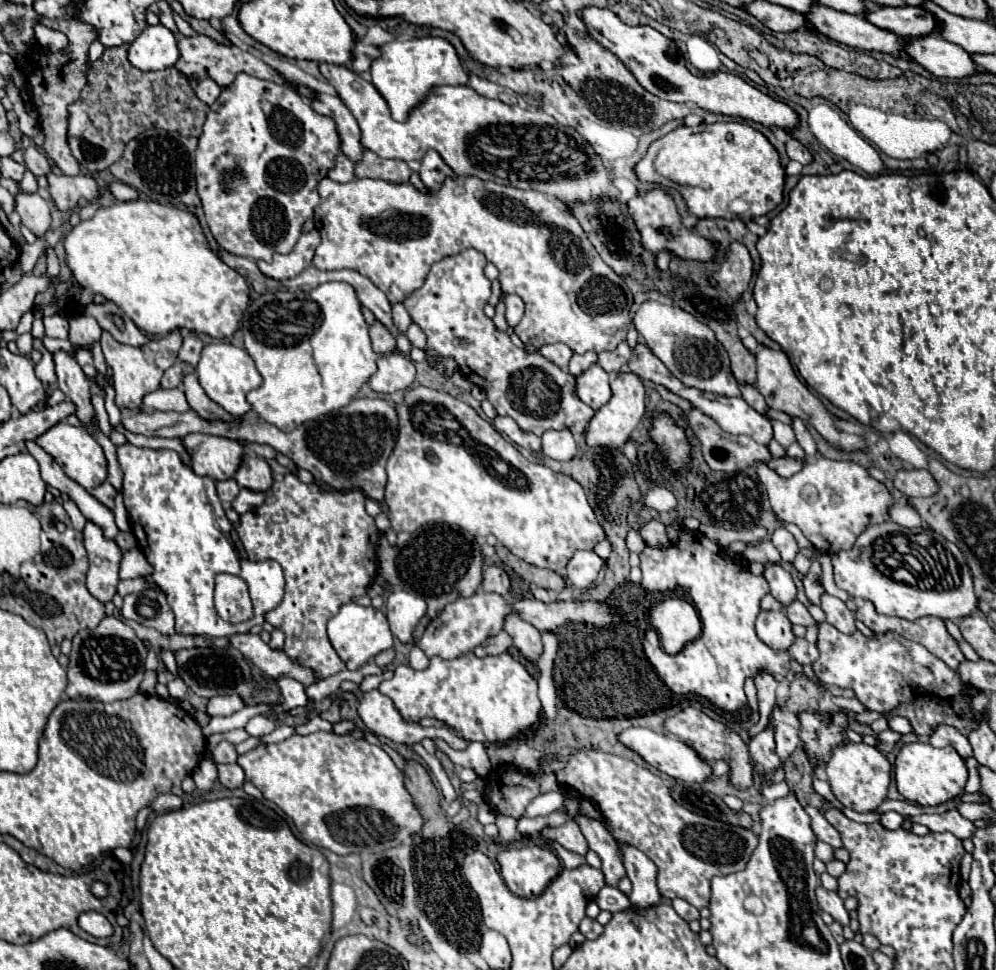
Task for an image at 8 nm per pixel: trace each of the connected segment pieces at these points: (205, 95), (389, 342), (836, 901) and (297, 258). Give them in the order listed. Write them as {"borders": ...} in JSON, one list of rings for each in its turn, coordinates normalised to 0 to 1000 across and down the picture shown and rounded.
{"borders":[[[[207,80],[207,82],[201,82],[199,91],[197,91],[197,99],[207,105],[207,107],[215,107],[215,103],[219,101],[219,97],[223,95],[221,89],[217,89],[217,85],[213,85],[213,80]]],[[[382,332],[371,336],[371,348],[373,348],[373,359],[378,365],[392,365],[398,361],[396,346]]],[[[825,913],[819,915],[819,926],[821,926],[821,932],[827,940],[831,940],[839,951],[843,951],[845,955],[851,953],[851,940],[847,936],[847,930],[845,926],[839,922],[839,920],[833,920]]],[[[319,237],[303,239],[299,252],[291,262],[275,262],[273,270],[259,270],[259,276],[265,285],[275,287],[275,289],[289,289],[299,285],[303,278],[313,274],[313,266],[317,260],[317,254],[321,252],[321,241]]]]}

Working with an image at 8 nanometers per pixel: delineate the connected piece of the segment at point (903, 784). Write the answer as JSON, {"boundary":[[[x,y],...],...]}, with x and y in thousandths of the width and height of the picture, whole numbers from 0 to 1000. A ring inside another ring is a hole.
{"boundary":[[[928,765],[910,767],[898,788],[898,800],[902,808],[902,816],[924,831],[942,831],[946,827],[952,827],[968,816],[970,804],[972,804],[972,792],[970,786],[956,773],[956,769],[950,771],[938,771]]]}

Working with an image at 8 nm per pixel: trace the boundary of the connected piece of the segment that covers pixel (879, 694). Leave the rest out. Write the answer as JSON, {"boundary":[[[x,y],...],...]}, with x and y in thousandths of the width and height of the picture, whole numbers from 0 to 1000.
{"boundary":[[[825,641],[821,668],[823,678],[815,685],[815,689],[825,703],[857,709],[861,722],[871,732],[894,732],[900,738],[912,740],[920,757],[932,759],[940,746],[954,746],[972,759],[972,755],[980,748],[970,724],[972,713],[960,691],[954,691],[944,678],[936,676],[924,664],[912,662],[898,652],[886,654],[878,660],[869,658],[865,652],[845,654],[831,641]]]}

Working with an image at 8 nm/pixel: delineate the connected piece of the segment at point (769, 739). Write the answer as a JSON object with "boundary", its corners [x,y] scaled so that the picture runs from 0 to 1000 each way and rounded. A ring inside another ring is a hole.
{"boundary":[[[769,748],[763,757],[755,759],[751,765],[751,773],[761,790],[767,794],[775,794],[783,790],[783,781],[779,777],[779,765],[777,765],[777,751]]]}

